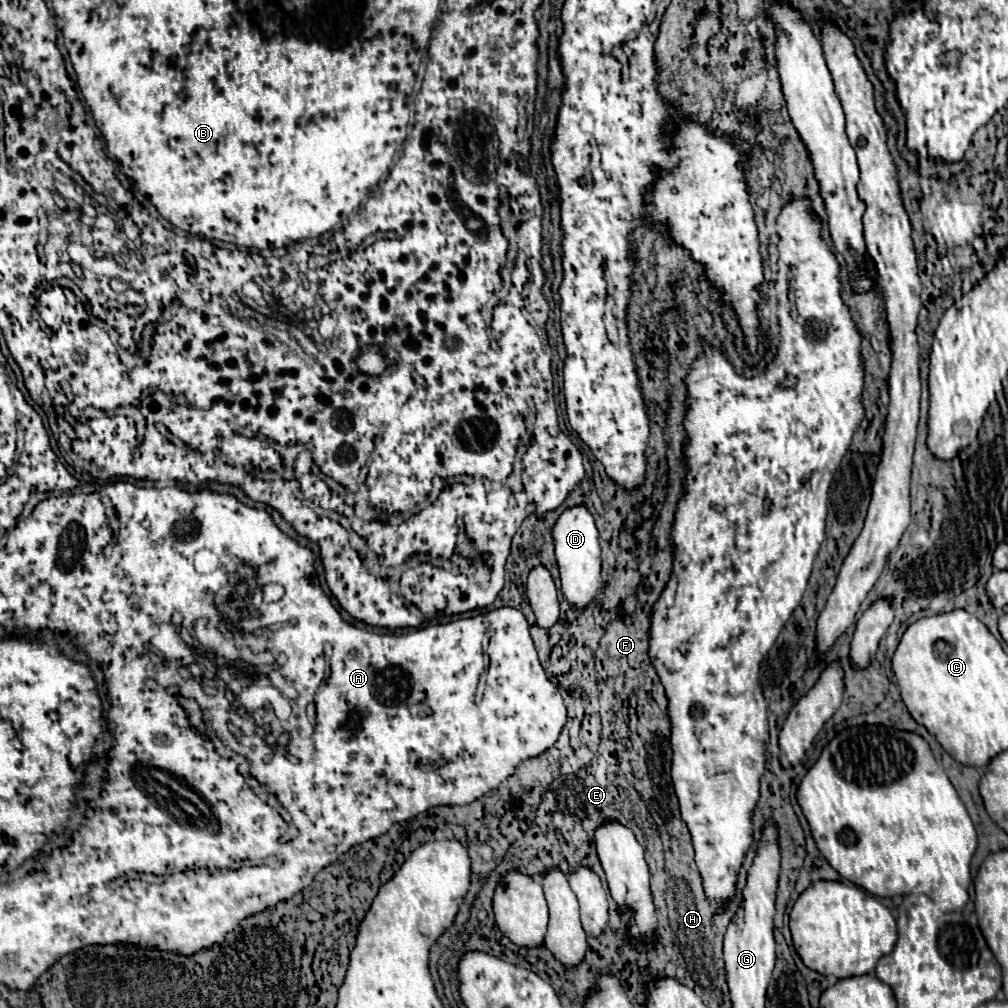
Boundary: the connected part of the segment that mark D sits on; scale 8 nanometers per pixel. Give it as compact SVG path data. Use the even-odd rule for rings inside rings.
M574 505L570 509L564 509L552 527L552 537L554 537L554 551L562 579L562 591L574 607L584 609L602 587L598 531L594 525L594 517L586 509L586 505Z

